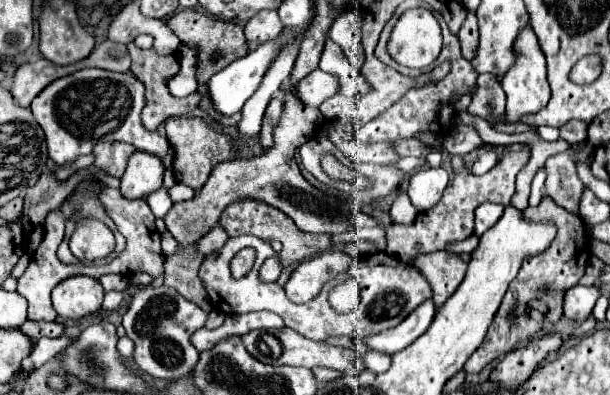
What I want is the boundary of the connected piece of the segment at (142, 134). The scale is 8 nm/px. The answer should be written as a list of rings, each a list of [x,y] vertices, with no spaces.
[[[83,68],[61,80],[51,82],[33,102],[31,110],[35,120],[45,132],[49,158],[59,164],[71,164],[83,154],[89,154],[99,140],[127,142],[139,150],[165,156],[167,138],[151,132],[141,124],[141,110],[145,106],[143,84],[131,74],[117,74],[101,68]]]

